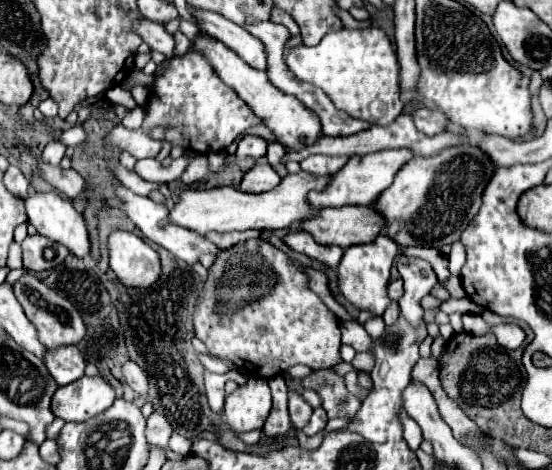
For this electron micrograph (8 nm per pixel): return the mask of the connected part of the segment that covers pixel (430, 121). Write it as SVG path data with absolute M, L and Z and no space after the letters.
M420 107L412 113L414 117L414 125L418 131L426 133L426 135L438 135L444 131L444 125L446 125L446 117L442 115L442 111L438 109L426 109L426 107Z

